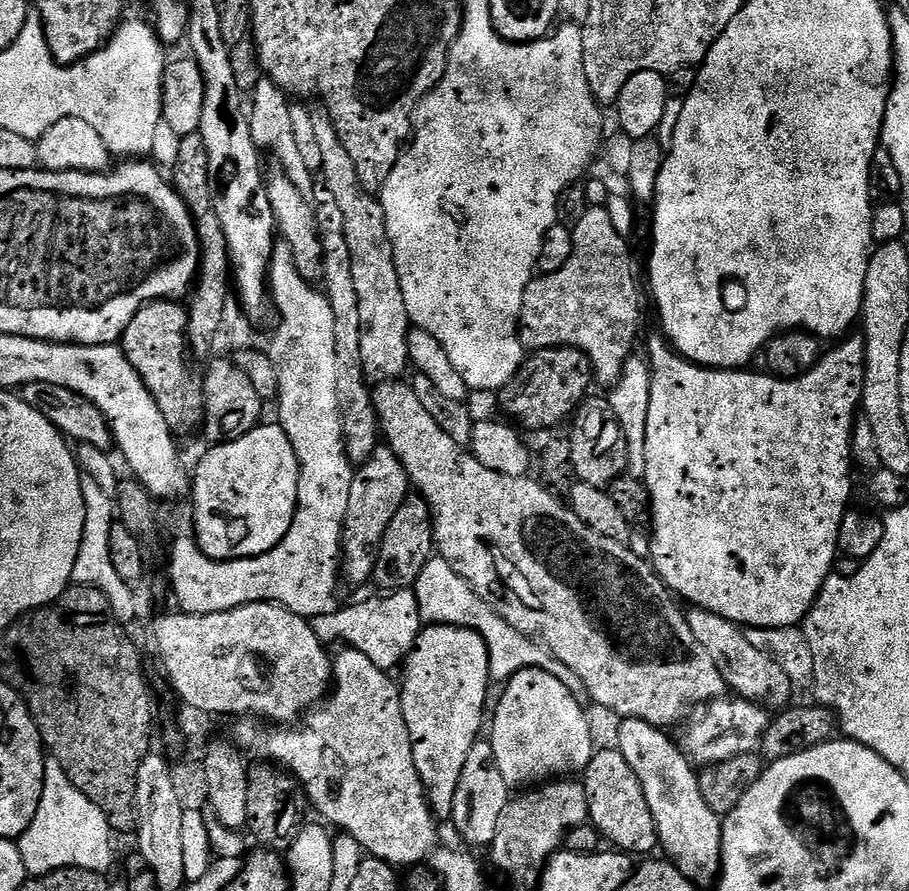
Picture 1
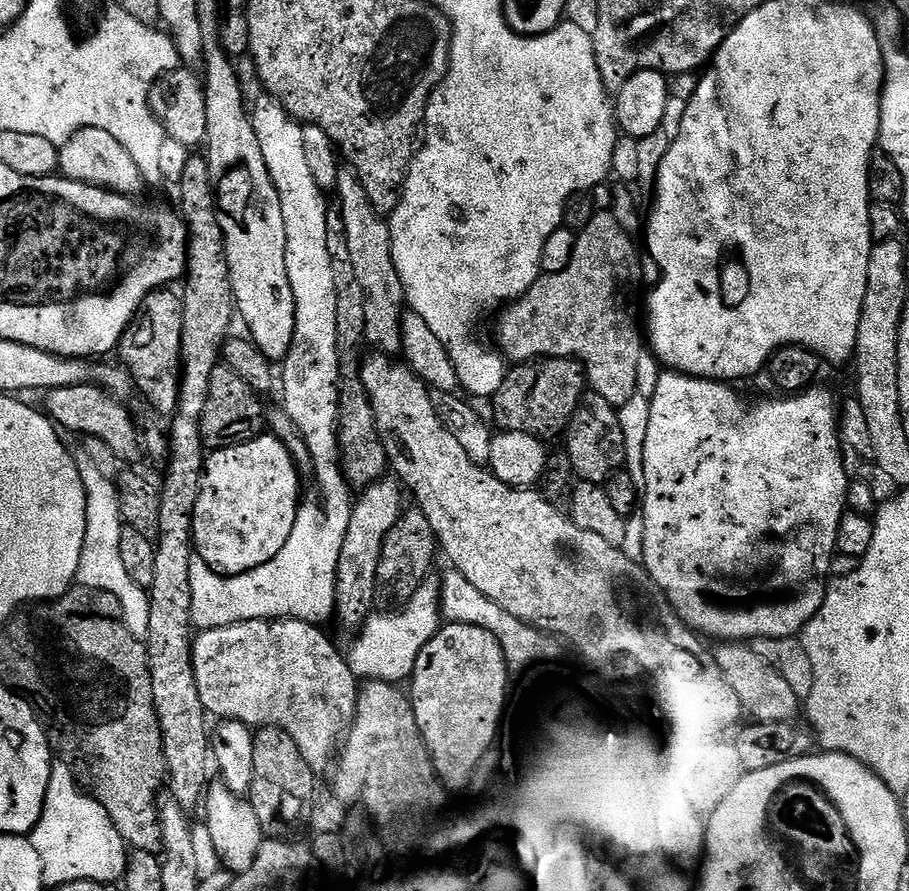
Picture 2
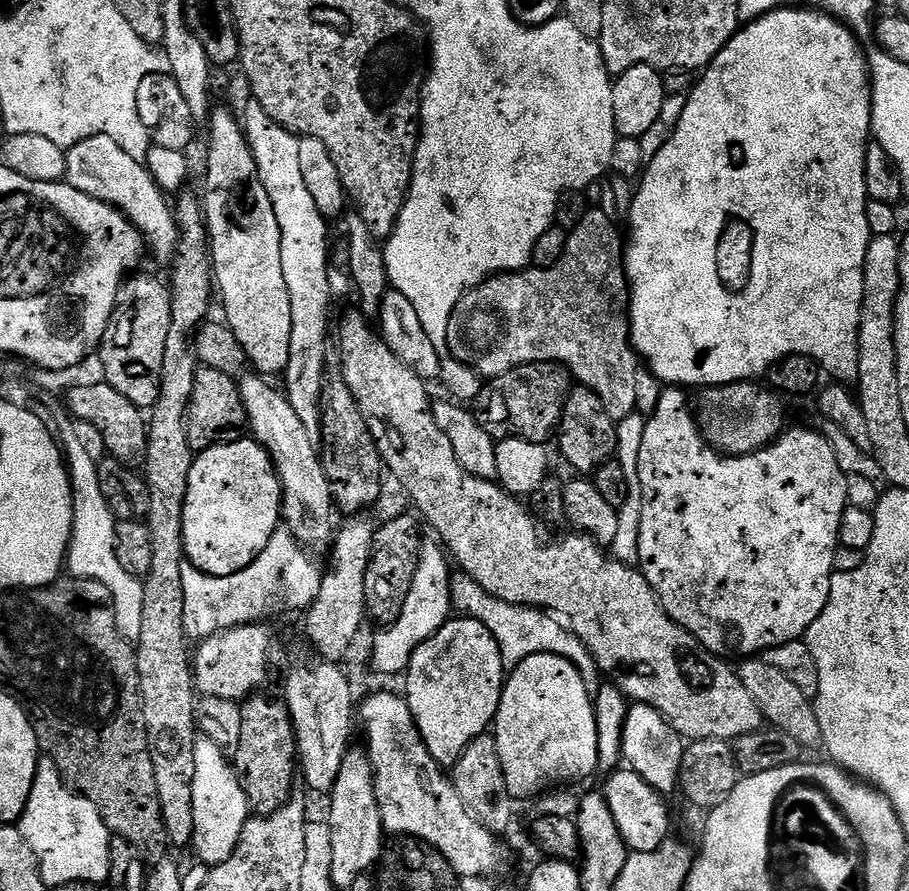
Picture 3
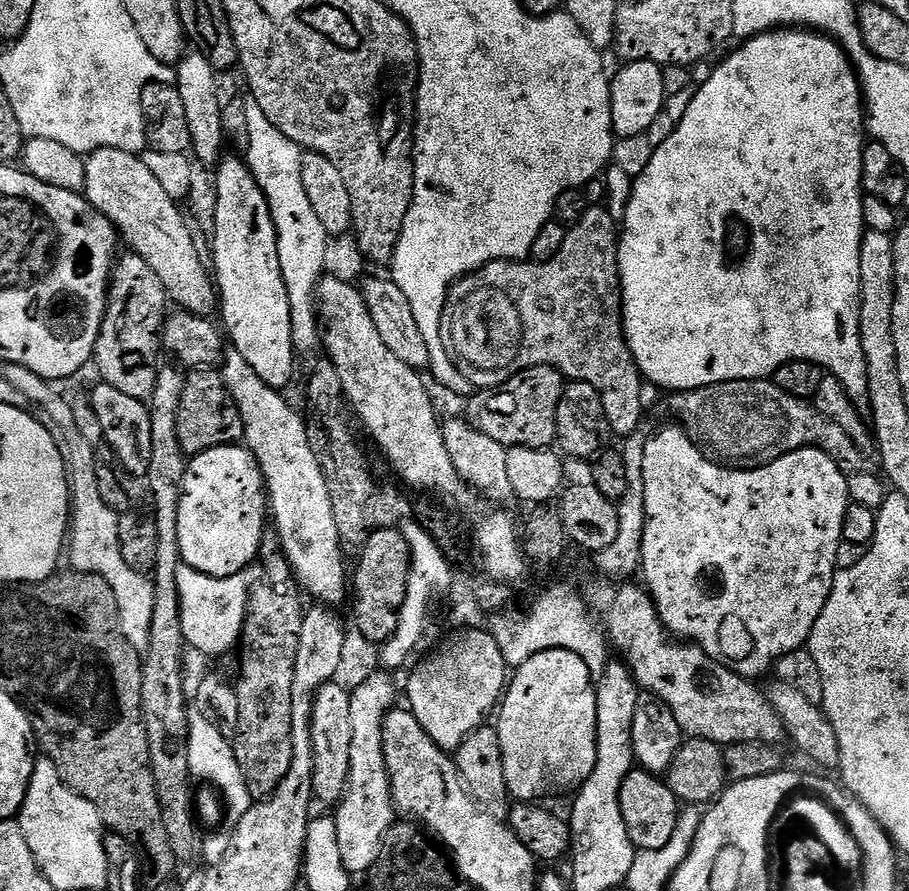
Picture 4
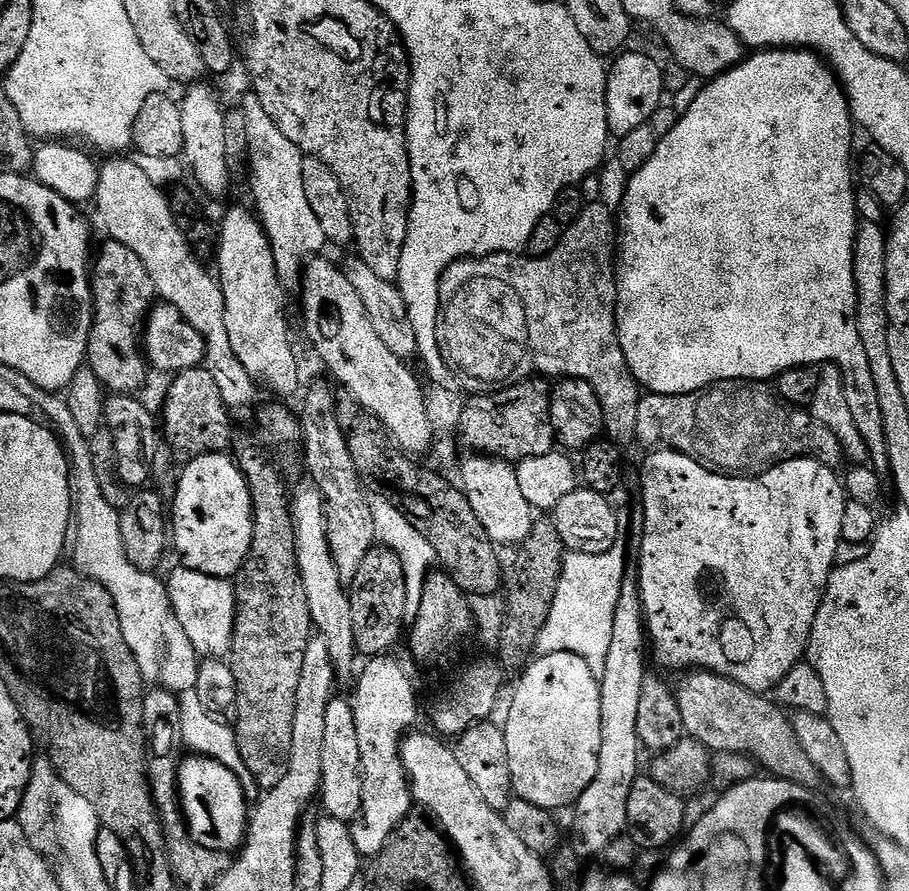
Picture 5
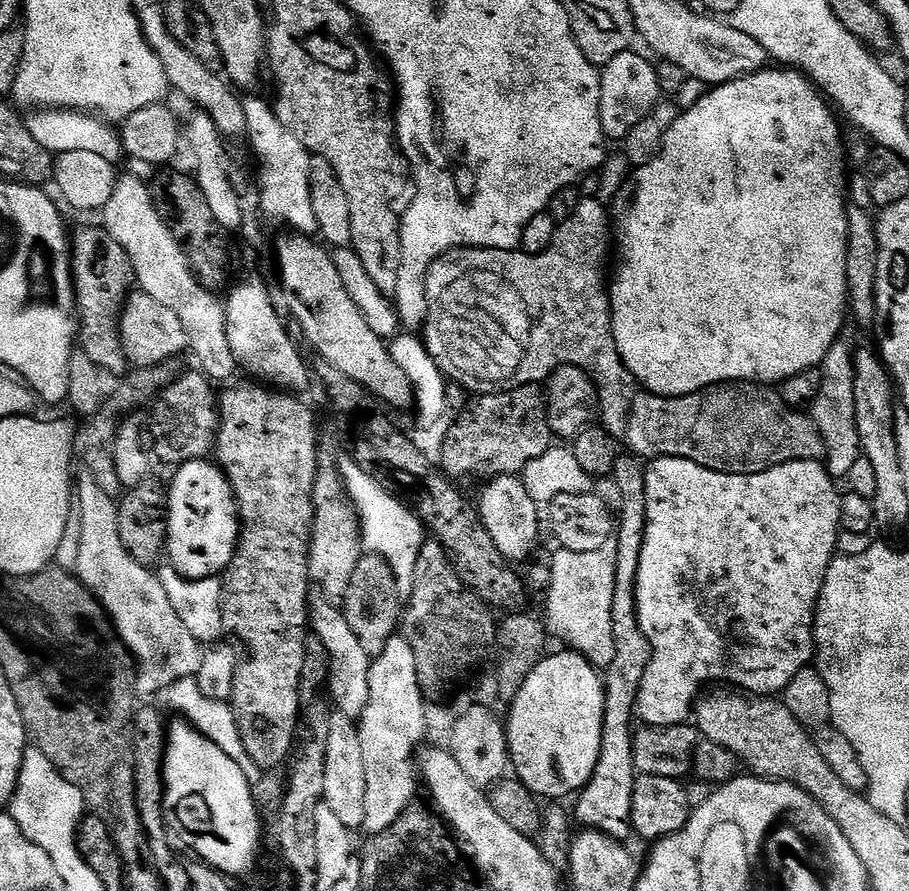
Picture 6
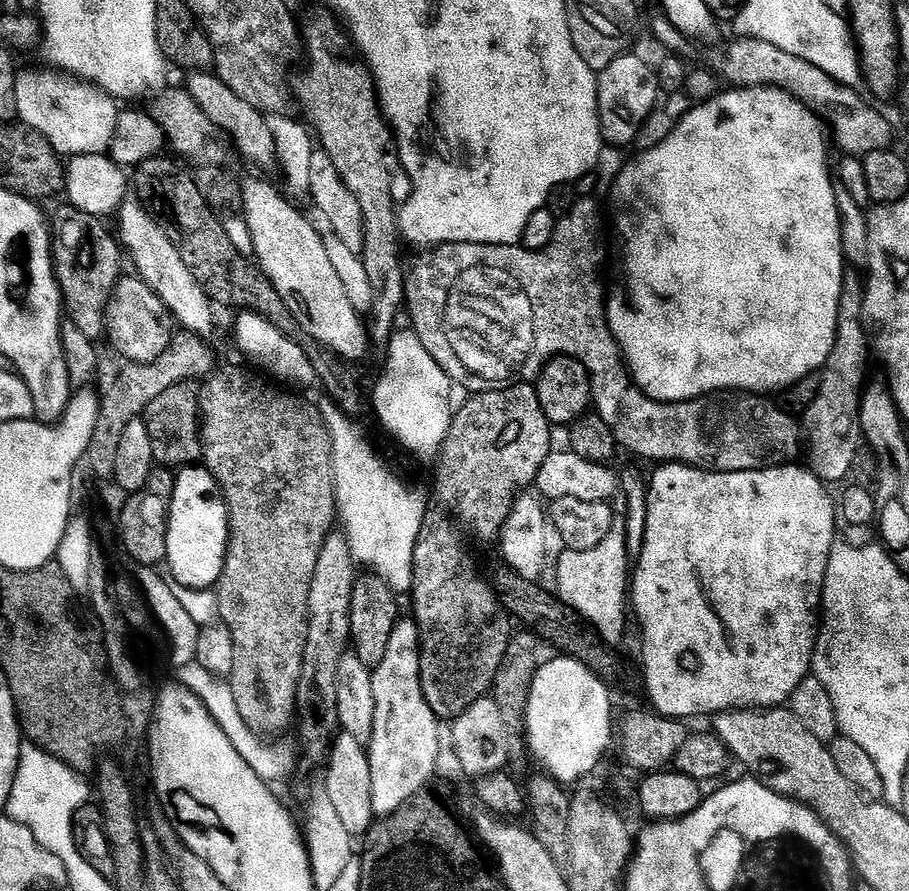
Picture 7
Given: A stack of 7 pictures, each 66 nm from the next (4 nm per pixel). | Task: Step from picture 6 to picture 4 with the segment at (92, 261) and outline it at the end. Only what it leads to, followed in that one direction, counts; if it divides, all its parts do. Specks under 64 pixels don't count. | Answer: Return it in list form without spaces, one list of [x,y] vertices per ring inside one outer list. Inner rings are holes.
[[[131,250],[125,253],[115,261],[112,270],[108,285],[108,308],[98,334],[94,368],[100,371],[99,379],[114,386],[114,390],[122,390],[122,394],[130,398],[148,402],[154,394],[161,369],[161,333],[170,312],[170,297],[162,286],[162,278],[154,274],[146,258]]]

